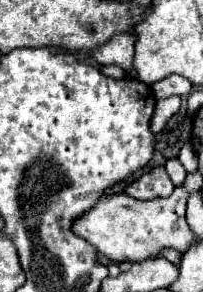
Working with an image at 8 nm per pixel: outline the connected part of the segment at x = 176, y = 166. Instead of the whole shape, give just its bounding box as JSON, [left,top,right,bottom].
[165,157,187,185]

